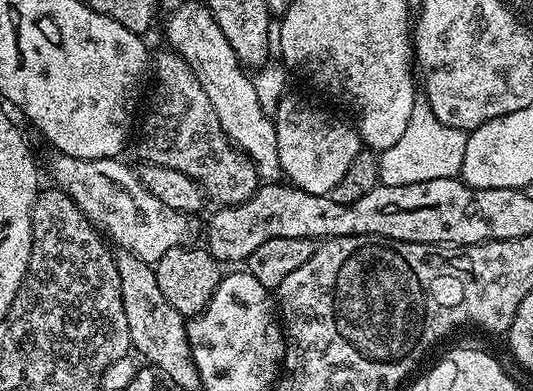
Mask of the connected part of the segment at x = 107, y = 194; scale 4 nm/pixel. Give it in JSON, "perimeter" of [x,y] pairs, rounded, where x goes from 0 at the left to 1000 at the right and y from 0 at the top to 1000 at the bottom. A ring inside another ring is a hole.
{"perimeter":[[[98,391],[98,399],[90,407],[90,437],[94,445],[98,445],[98,458],[107,481],[111,486],[120,488],[128,496],[129,504],[141,514],[141,519],[146,524],[146,535],[152,545],[159,550],[161,558],[165,558],[174,581],[180,583],[182,591],[193,596],[212,624],[218,619],[216,627],[223,639],[227,642],[240,642],[246,647],[246,652],[257,652],[259,657],[266,657],[266,668],[274,668],[276,673],[291,678],[295,668],[300,665],[304,657],[304,647],[311,647],[315,639],[321,637],[321,632],[336,632],[340,624],[347,619],[345,611],[353,601],[353,570],[356,570],[355,552],[351,550],[340,550],[338,542],[328,540],[326,535],[319,535],[311,524],[304,524],[304,514],[296,514],[296,504],[289,504],[276,488],[272,478],[268,478],[263,471],[263,453],[261,445],[253,435],[246,437],[244,430],[238,427],[233,417],[223,417],[223,404],[212,402],[208,407],[148,407],[146,402],[131,402],[129,396],[114,396],[111,391]]]}

